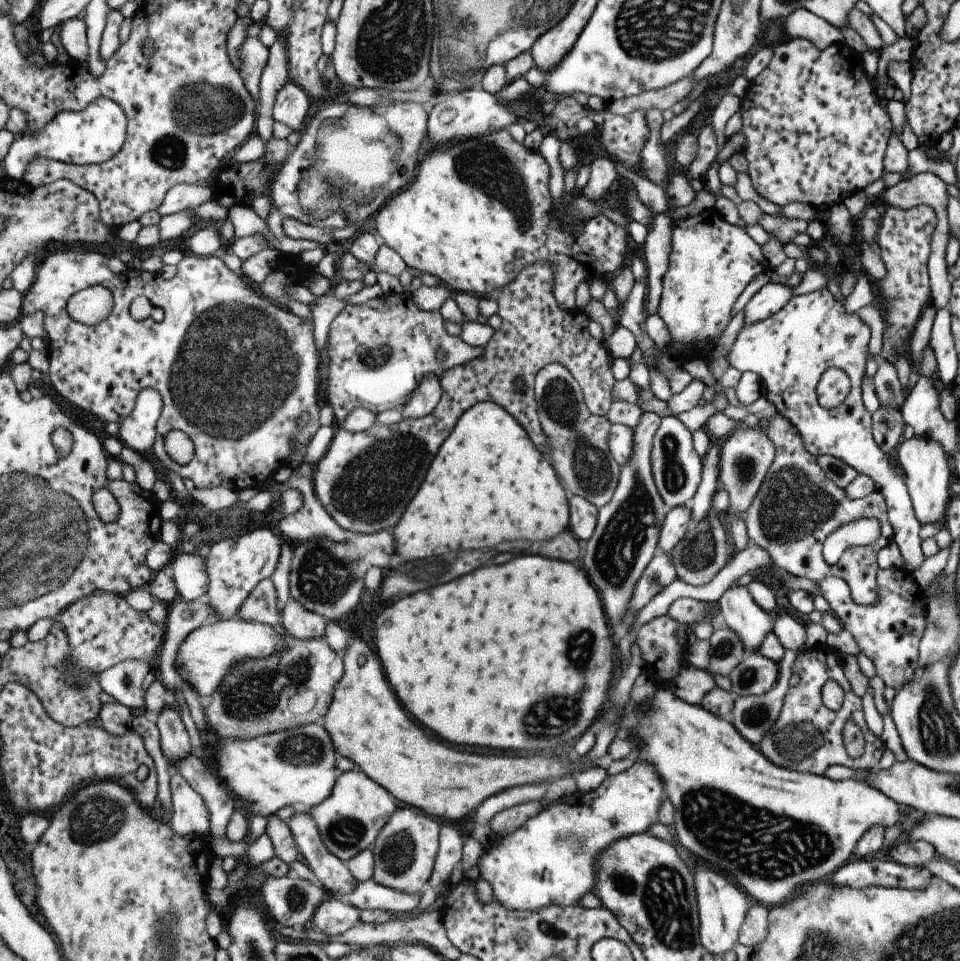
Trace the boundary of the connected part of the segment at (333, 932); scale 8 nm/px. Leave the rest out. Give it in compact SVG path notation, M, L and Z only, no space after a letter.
M329 896L321 904L319 912L315 914L311 928L323 930L329 936L341 936L341 934L347 934L349 930L357 928L361 922L363 922L363 916L361 916L361 910L357 906L349 904L343 898Z

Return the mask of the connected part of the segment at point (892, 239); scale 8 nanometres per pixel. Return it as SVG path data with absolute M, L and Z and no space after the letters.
M885 206L885 216L879 222L879 230L875 236L875 248L881 250L881 260L885 264L887 276L883 280L871 282L879 310L885 308L885 314L881 316L885 330L883 330L883 352L879 354L881 356L879 360L895 364L897 350L907 352L907 340L913 332L913 326L919 320L921 310L929 302L931 286L929 286L927 260L931 254L931 236L935 228L937 228L937 214L931 206L915 206L909 210Z

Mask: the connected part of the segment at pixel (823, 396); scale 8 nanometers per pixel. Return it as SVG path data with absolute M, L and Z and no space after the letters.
M827 368L817 382L817 396L827 410L835 410L849 396L851 380L841 368Z

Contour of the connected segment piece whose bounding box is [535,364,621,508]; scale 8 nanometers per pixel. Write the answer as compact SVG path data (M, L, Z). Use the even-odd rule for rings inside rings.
M549 364L545 370L539 372L535 398L539 402L543 430L551 444L549 460L553 460L561 484L569 488L569 494L581 496L597 508L605 508L613 498L621 472L621 466L611 456L611 448L607 442L611 422L605 416L595 416L589 412L579 382L561 364Z

